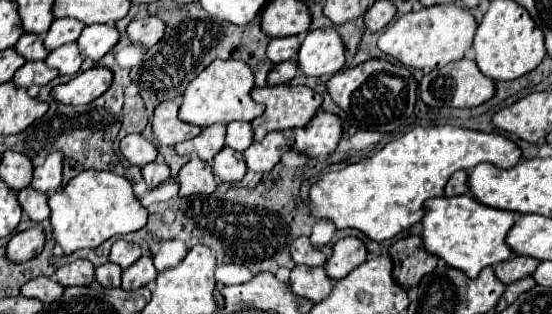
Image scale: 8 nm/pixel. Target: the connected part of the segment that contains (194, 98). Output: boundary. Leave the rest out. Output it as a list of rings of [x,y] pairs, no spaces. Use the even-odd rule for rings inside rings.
[[[214,60],[208,68],[204,68],[184,90],[184,100],[178,110],[178,118],[182,122],[206,128],[212,124],[230,124],[234,120],[250,122],[264,112],[262,104],[256,104],[250,98],[250,90],[254,88],[254,76],[248,64],[242,60]]]

